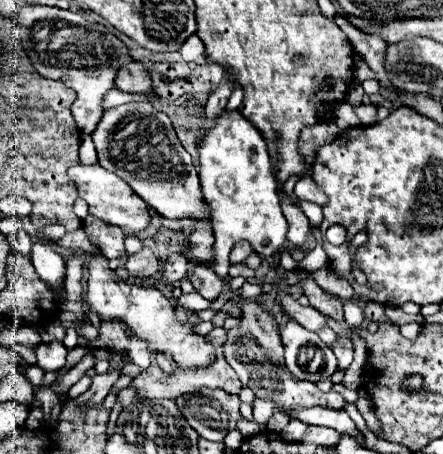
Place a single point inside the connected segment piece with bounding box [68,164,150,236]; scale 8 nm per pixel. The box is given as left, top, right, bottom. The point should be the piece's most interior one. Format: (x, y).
(108, 197)

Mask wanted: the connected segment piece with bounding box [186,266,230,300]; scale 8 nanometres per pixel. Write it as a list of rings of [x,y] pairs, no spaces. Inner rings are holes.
[[[194,266],[188,270],[188,280],[192,282],[194,290],[204,296],[206,300],[214,300],[222,290],[230,290],[228,284],[224,284],[224,280],[220,280],[212,268],[208,266]]]

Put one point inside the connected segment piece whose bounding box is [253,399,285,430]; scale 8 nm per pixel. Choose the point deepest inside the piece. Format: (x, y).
(262, 410)

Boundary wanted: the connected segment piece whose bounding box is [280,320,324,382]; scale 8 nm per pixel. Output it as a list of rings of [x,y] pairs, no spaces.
[[[294,320],[286,322],[282,328],[280,328],[280,340],[282,340],[282,346],[284,346],[284,360],[286,360],[286,368],[298,378],[298,380],[310,380],[310,382],[318,382],[322,380],[322,372],[306,372],[300,364],[298,364],[298,352],[302,346],[306,344],[314,344],[314,346],[324,346],[324,344],[318,344],[322,342],[318,338],[316,332],[308,332],[306,328],[302,328],[300,324],[296,324]]]

